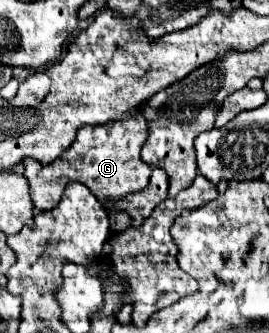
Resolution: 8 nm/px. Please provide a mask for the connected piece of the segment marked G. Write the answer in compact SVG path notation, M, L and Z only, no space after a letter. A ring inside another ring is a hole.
M137 111L135 115L123 121L95 125L95 127L85 125L83 129L77 131L77 137L71 143L71 147L49 165L41 165L31 157L23 159L33 205L39 211L49 211L51 207L55 207L55 203L59 203L67 187L67 181L73 183L79 181L85 187L89 187L103 207L107 207L107 201L115 203L129 193L141 191L143 187L147 187L151 175L151 167L143 163L139 155L139 149L145 143L145 139L147 139L147 119L143 119L143 113Z

